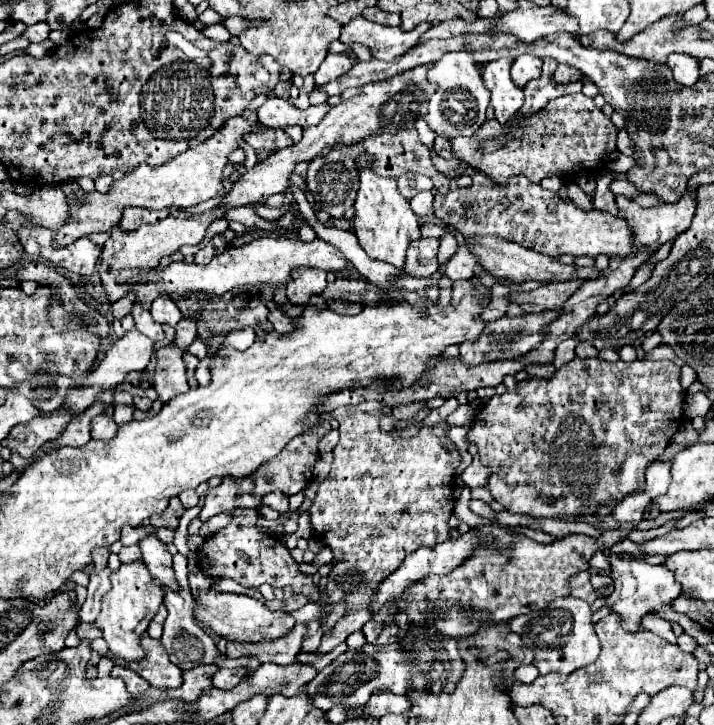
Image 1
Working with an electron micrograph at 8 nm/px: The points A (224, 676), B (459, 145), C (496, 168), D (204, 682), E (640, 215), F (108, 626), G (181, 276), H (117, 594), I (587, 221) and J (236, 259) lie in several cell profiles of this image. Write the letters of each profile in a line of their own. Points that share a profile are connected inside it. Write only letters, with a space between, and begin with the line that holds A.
A
B C
D
E
F H
G J
I

